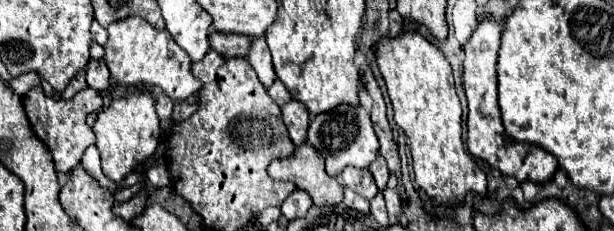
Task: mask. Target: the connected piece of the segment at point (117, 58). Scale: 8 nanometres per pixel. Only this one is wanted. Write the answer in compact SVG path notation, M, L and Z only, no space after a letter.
M129 16L129 20L119 20L107 28L109 40L105 44L105 62L111 78L123 86L151 84L159 86L171 100L187 100L199 92L199 80L191 74L191 58L175 44L167 30L153 28L147 20L139 16Z

